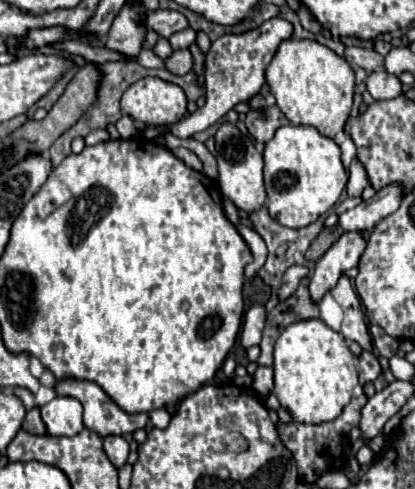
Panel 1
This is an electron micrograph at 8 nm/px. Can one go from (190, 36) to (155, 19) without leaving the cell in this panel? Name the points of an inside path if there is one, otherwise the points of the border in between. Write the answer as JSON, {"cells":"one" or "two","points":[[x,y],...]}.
{"cells":"two","points":[[168,39],[170,36],[172,36],[172,34],[175,34],[176,32],[181,32],[182,30],[185,30],[189,27]]}

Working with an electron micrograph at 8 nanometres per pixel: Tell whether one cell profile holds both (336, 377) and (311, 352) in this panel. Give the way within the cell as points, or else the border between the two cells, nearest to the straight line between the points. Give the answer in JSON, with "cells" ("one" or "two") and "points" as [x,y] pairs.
{"cells":"one","points":[[327,364]]}

